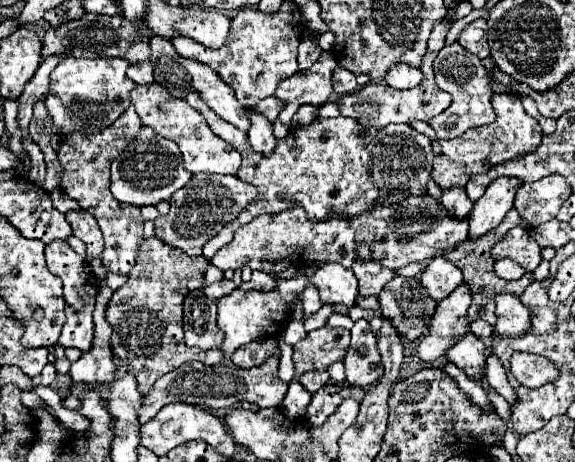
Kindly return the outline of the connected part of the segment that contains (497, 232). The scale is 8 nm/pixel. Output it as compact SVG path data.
M512 208L512 210L506 214L506 218L504 218L496 228L492 228L490 232L486 232L484 236L480 236L480 238L476 238L476 240L466 240L466 242L462 242L458 248L454 248L454 250L450 250L450 252L444 254L446 260L450 260L452 264L456 264L456 266L462 270L464 282L466 282L466 284L470 286L470 290L472 290L472 306L470 306L470 310L468 310L470 322L482 318L482 320L486 320L488 324L494 324L494 322L496 322L496 314L494 314L494 298L496 298L496 294L510 292L510 294L518 294L518 296L520 296L520 294L526 290L526 286L534 280L532 274L526 274L526 276L522 276L520 280L502 280L502 278L498 278L498 276L494 274L494 260L490 258L492 246L494 246L496 242L500 242L500 238L504 238L504 234L506 234L510 228L522 226L522 224L524 224L524 222L520 222L518 210Z

